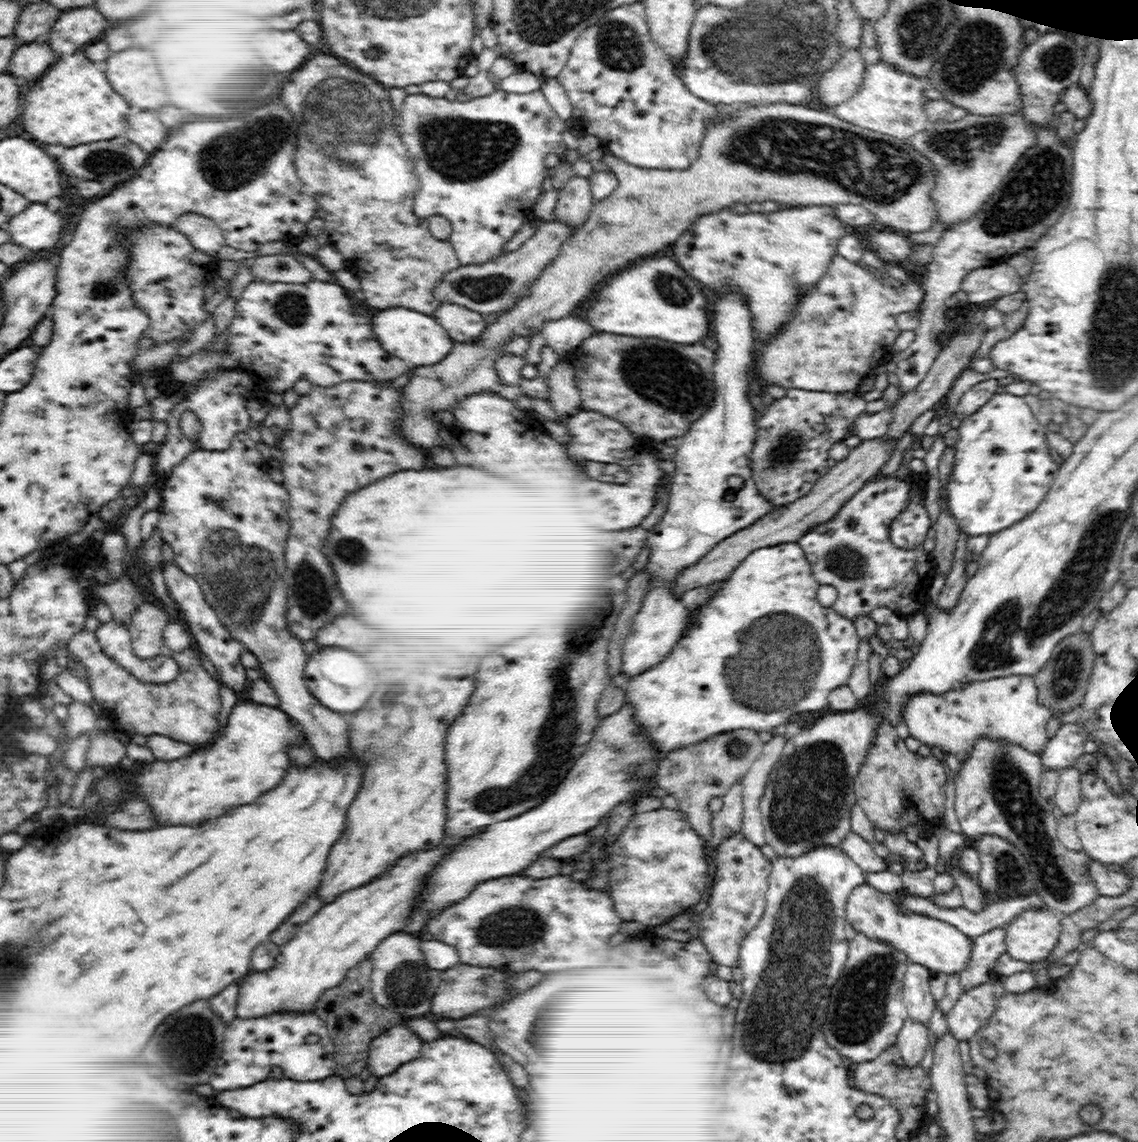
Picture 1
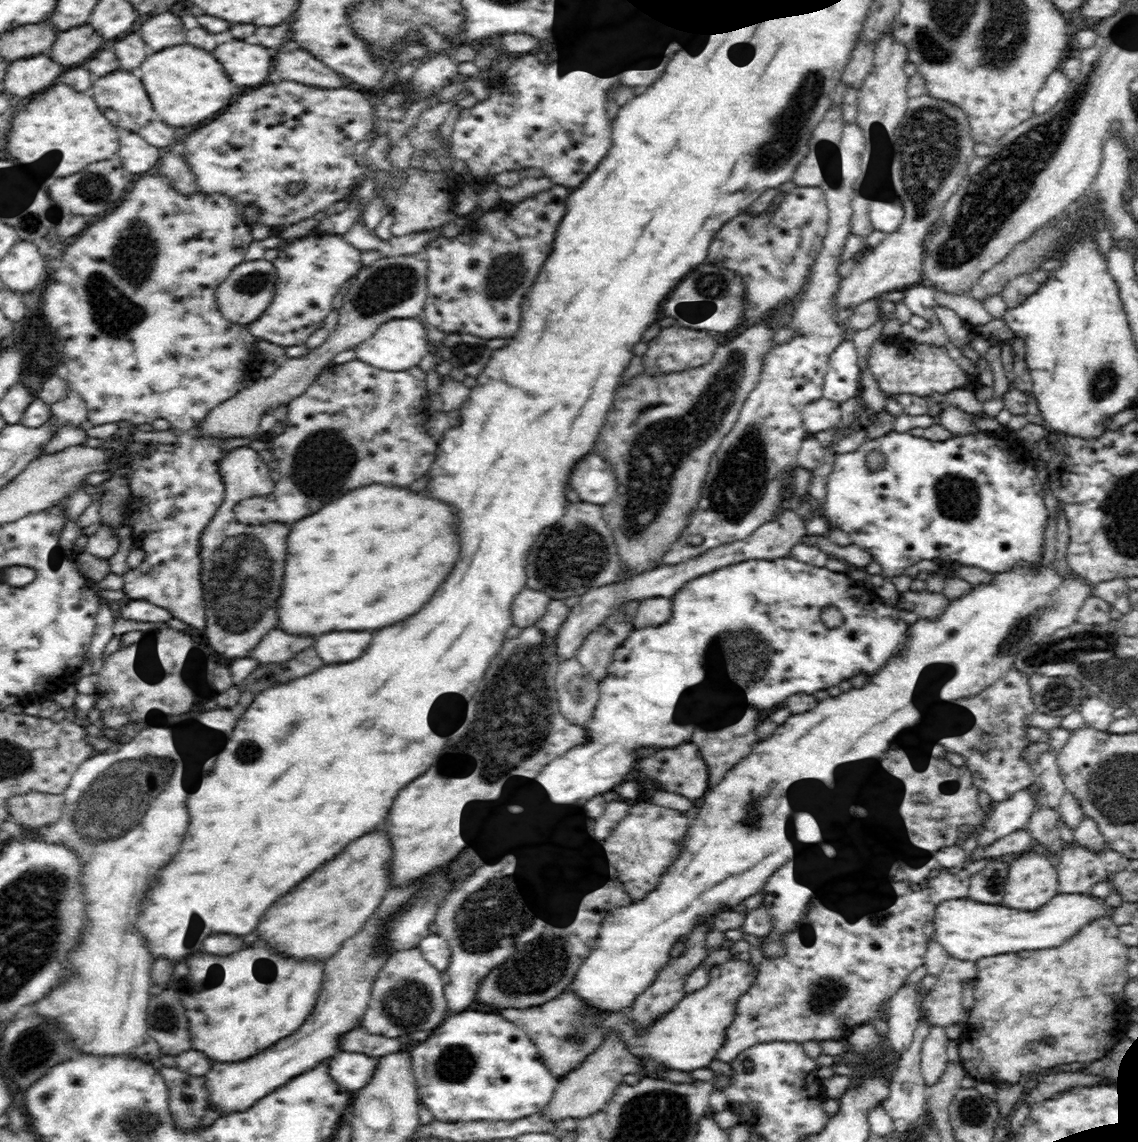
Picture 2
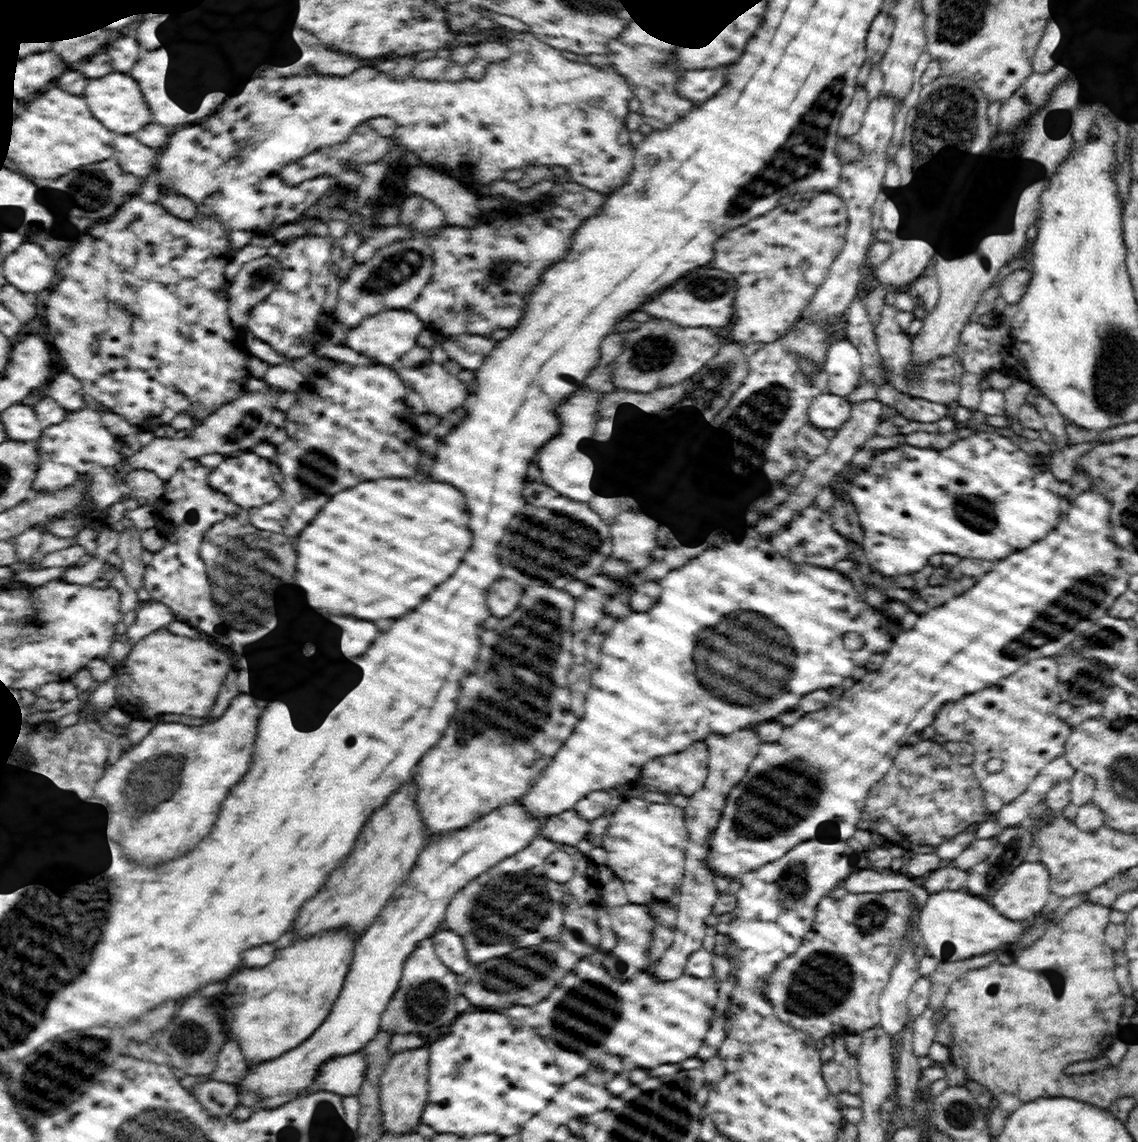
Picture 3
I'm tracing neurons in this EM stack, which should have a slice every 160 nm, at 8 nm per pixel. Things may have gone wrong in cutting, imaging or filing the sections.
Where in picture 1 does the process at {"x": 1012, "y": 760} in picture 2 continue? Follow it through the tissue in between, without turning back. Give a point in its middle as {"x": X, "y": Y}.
{"x": 1010, "y": 708}

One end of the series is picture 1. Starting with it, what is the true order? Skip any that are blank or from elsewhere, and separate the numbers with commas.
1, 3, 2

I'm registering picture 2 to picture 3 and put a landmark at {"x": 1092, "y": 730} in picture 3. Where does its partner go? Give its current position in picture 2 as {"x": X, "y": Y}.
{"x": 1081, "y": 741}

